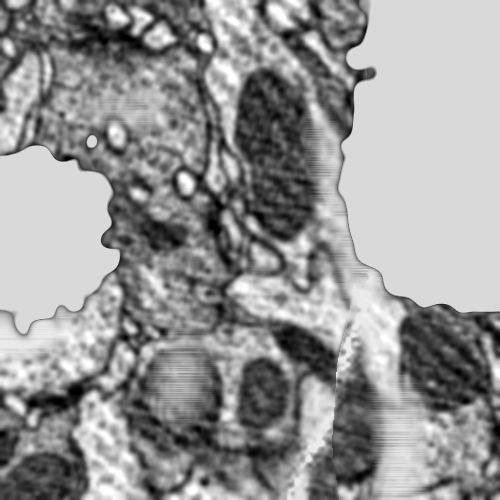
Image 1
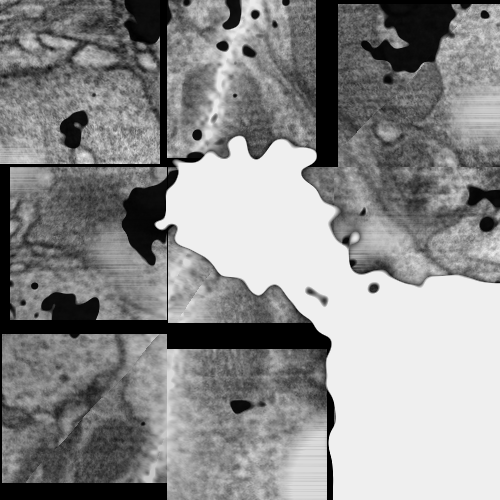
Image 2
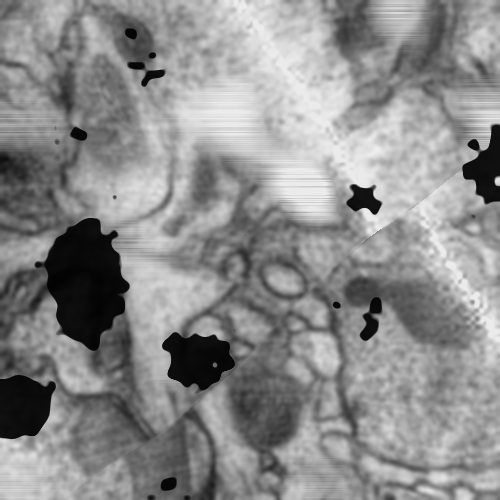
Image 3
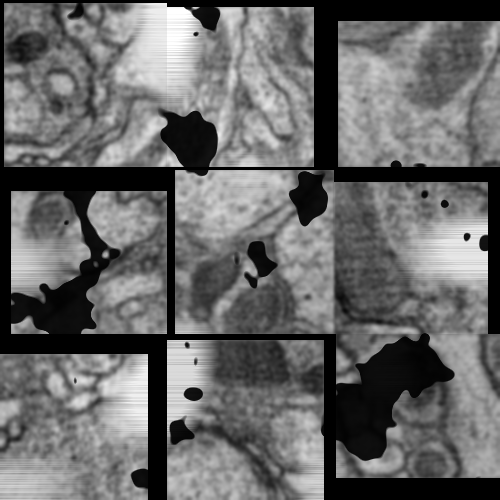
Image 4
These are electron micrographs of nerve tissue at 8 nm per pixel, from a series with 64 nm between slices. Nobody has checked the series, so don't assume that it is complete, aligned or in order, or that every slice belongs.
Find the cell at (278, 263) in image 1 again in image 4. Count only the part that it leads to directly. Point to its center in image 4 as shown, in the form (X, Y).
(433, 468)

